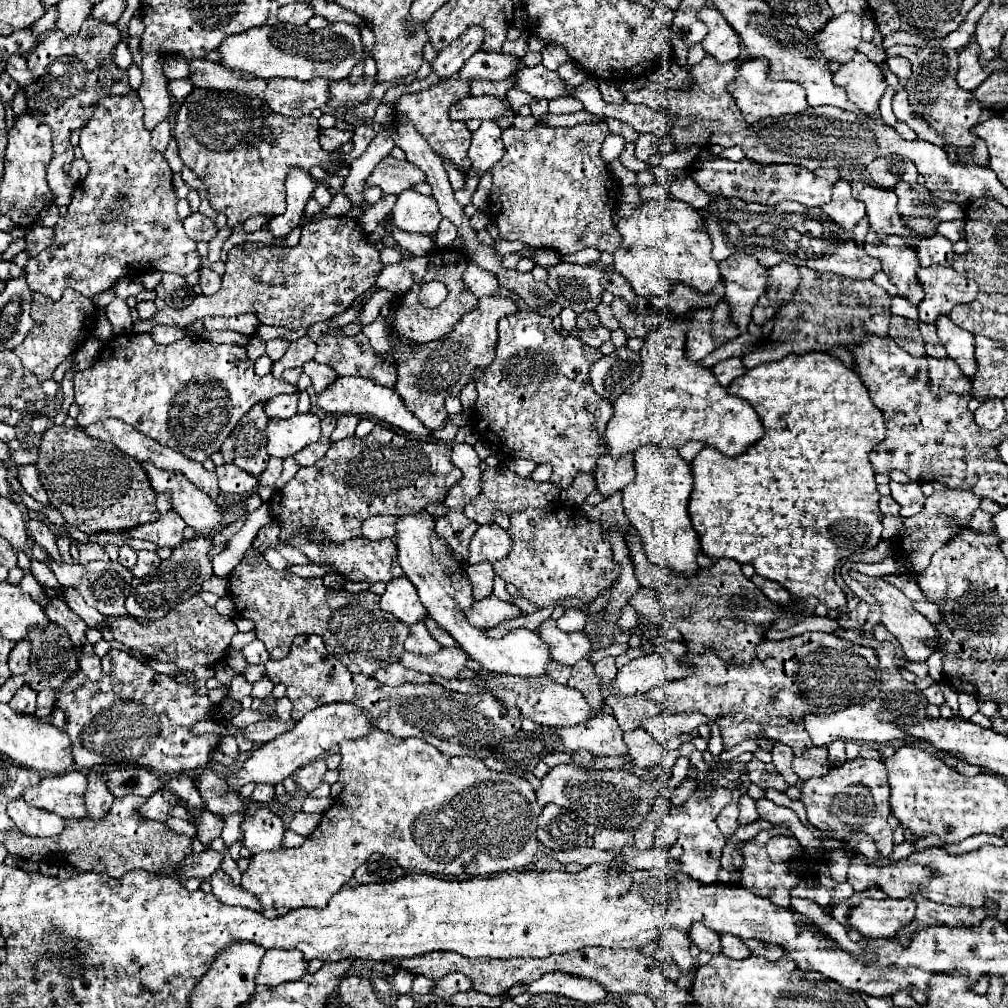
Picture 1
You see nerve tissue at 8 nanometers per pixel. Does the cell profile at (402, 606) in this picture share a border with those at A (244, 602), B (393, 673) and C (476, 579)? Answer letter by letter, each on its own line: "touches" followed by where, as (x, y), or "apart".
A: touches (391, 614)
B: apart
C: apart

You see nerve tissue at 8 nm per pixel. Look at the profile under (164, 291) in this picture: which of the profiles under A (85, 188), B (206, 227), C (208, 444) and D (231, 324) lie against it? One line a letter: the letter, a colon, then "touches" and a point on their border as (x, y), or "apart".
A: touches (175, 273)
B: apart
C: apart
D: apart

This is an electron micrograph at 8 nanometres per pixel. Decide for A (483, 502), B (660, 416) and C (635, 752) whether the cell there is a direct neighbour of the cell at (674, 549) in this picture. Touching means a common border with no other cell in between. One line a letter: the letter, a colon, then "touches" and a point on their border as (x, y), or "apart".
A: apart
B: touches (656, 444)
C: apart

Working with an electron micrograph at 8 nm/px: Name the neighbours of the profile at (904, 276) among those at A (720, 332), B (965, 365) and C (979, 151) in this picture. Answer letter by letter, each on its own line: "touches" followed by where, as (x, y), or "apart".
A: apart
B: apart
C: apart

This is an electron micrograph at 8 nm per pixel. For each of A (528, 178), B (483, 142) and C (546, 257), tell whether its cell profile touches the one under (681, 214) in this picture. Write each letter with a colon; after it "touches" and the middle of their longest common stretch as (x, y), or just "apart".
A: touches (621, 238)
B: apart
C: apart

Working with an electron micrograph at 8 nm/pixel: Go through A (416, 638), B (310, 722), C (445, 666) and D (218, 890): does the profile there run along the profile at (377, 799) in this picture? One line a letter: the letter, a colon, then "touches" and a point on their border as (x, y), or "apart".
A: apart
B: touches (355, 739)
C: apart
D: touches (252, 894)

